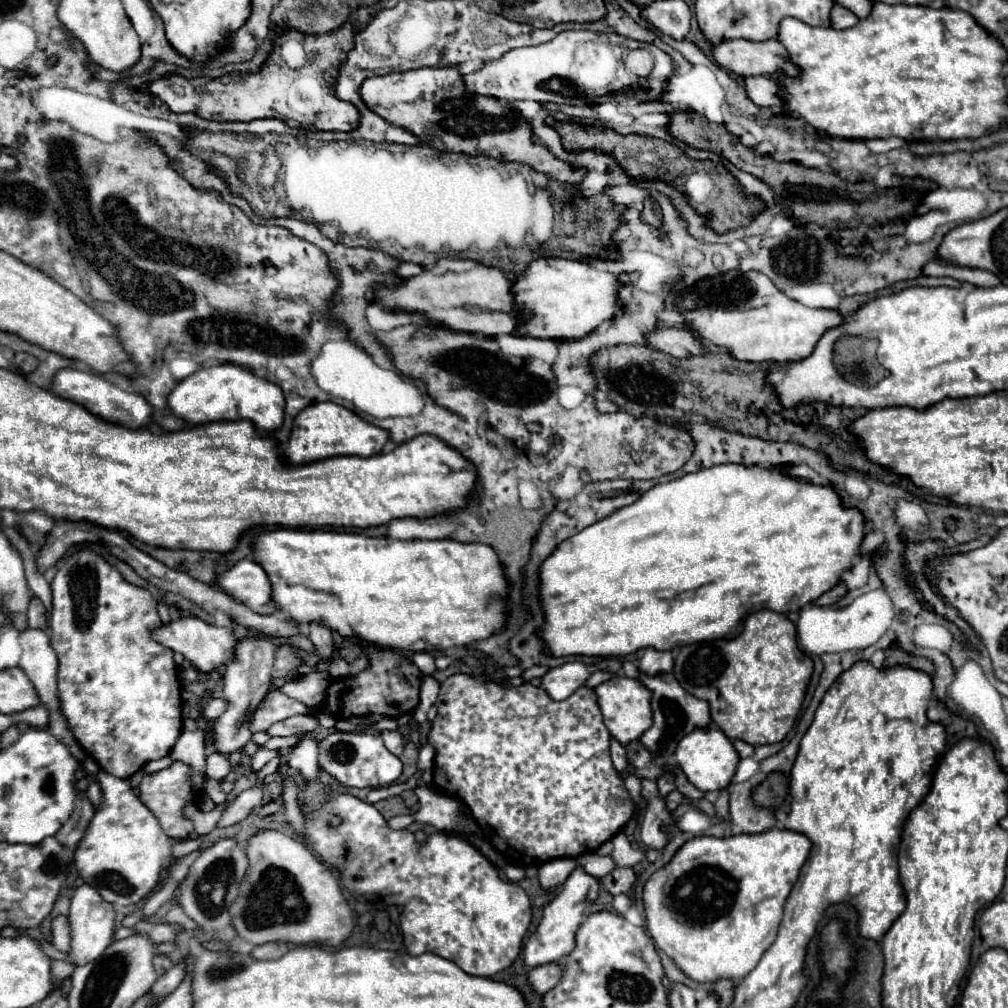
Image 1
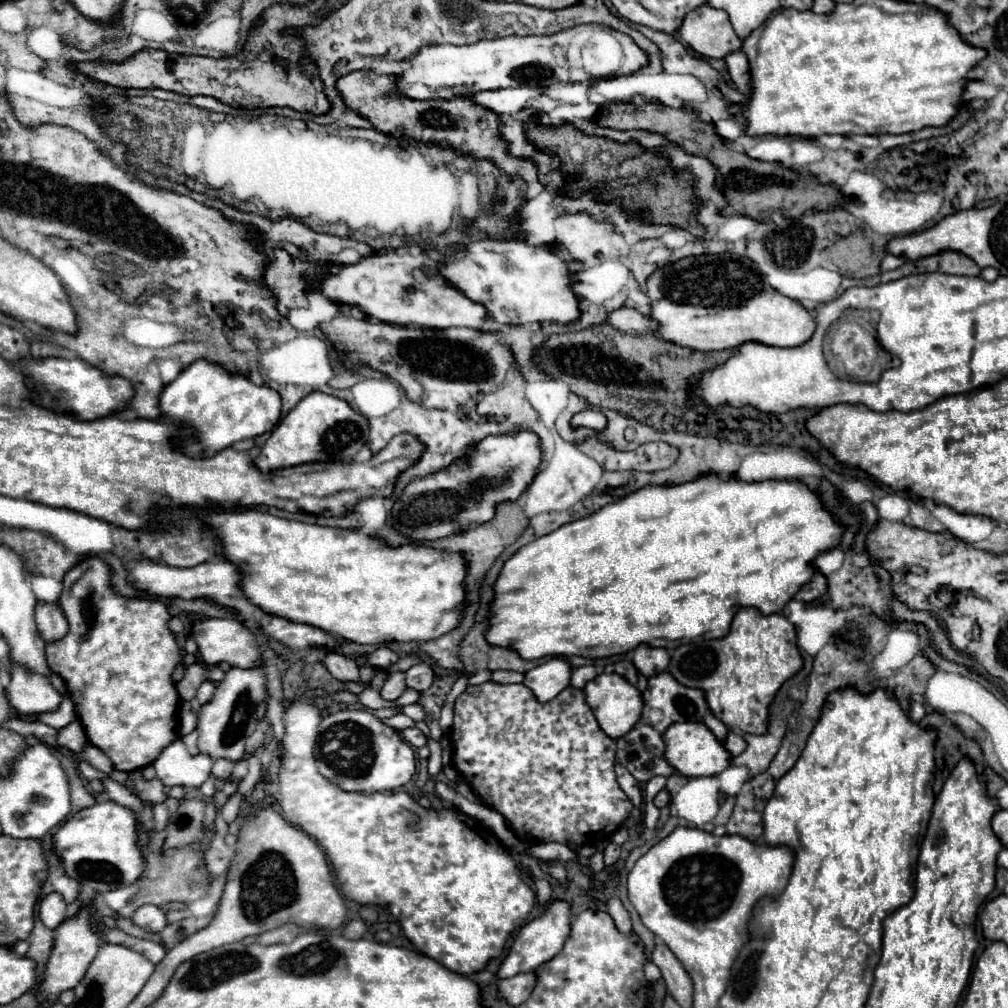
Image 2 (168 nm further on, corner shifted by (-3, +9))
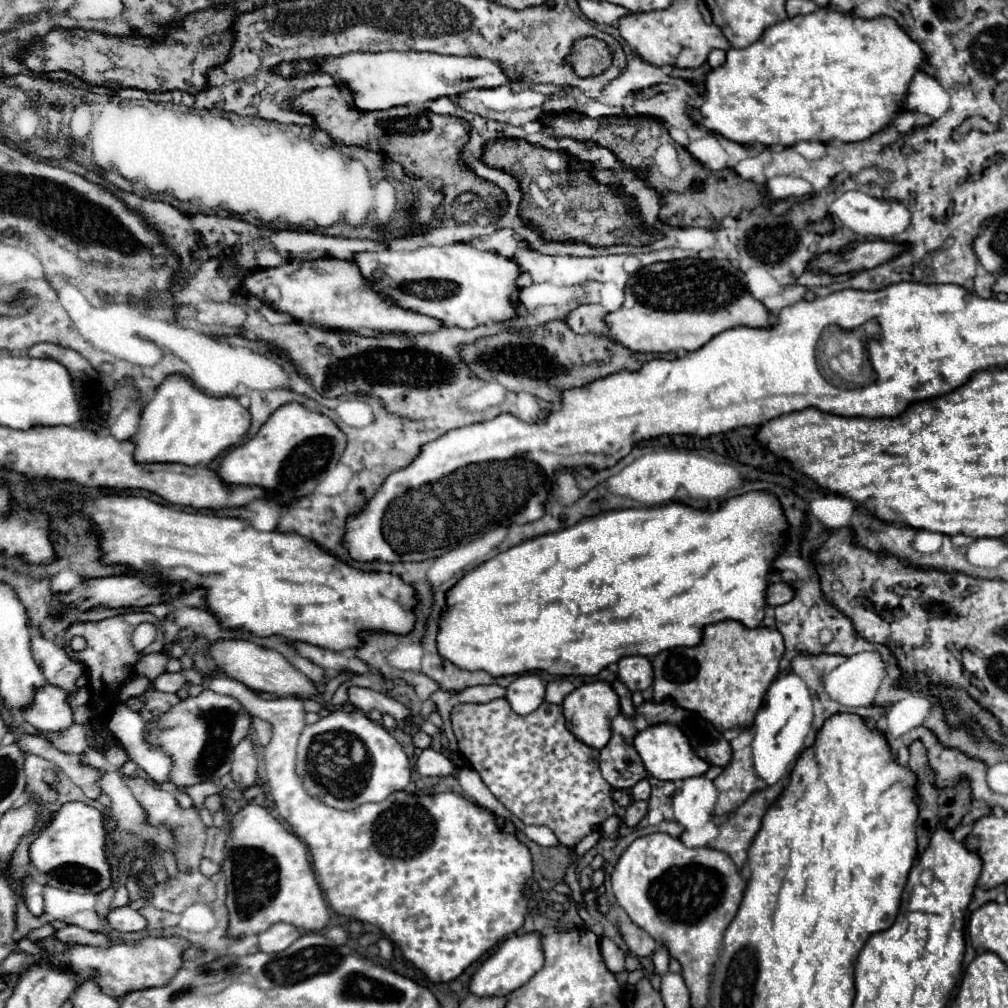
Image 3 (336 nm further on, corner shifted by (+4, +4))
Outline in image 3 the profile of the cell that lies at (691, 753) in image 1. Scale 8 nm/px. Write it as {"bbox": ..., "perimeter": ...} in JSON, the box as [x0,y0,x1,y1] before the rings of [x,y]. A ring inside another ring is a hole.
{"bbox":[634,723,708,781],"perimeter":[[[658,723],[658,725],[650,725],[644,731],[636,733],[634,737],[634,747],[638,751],[638,755],[644,761],[646,771],[662,781],[676,781],[676,779],[688,779],[688,777],[700,777],[708,771],[708,763],[700,761],[700,757],[696,757],[692,753],[692,747],[688,745],[688,739],[684,737],[684,733],[680,733],[680,729],[676,729],[676,725],[668,725],[668,723]]]}

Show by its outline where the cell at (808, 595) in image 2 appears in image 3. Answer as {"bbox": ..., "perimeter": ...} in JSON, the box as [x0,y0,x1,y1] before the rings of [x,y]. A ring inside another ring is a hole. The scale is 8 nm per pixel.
{"bbox":[766,583,792,607],"perimeter":[[[768,583],[766,603],[770,607],[784,605],[784,601],[788,601],[788,597],[792,597],[792,587],[788,583]]]}

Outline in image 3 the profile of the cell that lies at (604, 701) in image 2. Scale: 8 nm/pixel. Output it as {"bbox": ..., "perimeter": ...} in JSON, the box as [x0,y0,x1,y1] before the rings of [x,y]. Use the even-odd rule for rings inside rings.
{"bbox":[562,681,620,749],"perimeter":[[[594,681],[594,683],[584,683],[578,689],[574,689],[562,701],[562,713],[566,717],[566,725],[570,725],[568,729],[572,731],[576,739],[580,739],[588,747],[602,749],[608,743],[608,721],[612,721],[612,717],[620,713],[620,703],[610,683]]]}

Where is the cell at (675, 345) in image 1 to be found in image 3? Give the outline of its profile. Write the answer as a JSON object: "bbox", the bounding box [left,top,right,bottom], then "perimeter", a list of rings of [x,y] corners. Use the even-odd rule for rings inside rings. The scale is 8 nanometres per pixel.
{"bbox":[564,303,606,335],"perimeter":[[[584,303],[584,305],[578,305],[576,309],[572,309],[564,321],[574,333],[602,335],[604,333],[604,315],[606,315],[606,311],[600,305]]]}

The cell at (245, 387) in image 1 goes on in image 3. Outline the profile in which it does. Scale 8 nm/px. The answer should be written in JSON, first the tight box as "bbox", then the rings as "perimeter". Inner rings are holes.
{"bbox":[130,375,248,465],"perimeter":[[[170,375],[156,389],[154,397],[144,405],[138,431],[130,437],[134,443],[134,461],[138,463],[182,463],[182,465],[210,465],[220,453],[236,445],[248,431],[248,411],[234,397],[210,397],[200,393],[184,375]]]}

